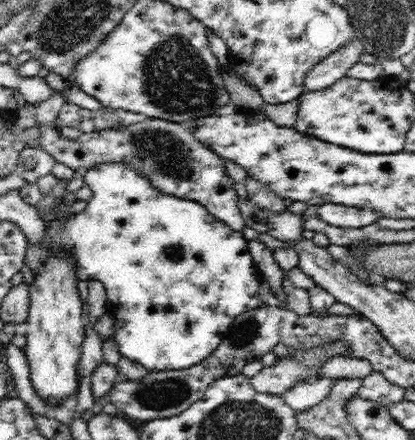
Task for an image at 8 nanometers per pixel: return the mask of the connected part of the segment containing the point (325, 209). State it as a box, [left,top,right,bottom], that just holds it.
[318,202,383,228]

